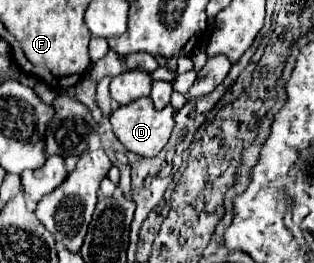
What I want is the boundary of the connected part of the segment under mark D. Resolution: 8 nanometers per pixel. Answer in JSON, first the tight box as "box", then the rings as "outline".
{"box":[110,97,174,157],"outline":[[[140,97],[136,101],[112,111],[110,123],[112,123],[114,135],[130,153],[136,153],[142,157],[154,157],[170,139],[170,133],[174,127],[174,109],[172,109],[172,105],[168,105],[162,111],[156,111],[150,97]]]}

